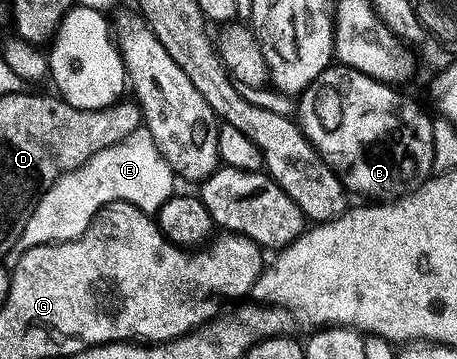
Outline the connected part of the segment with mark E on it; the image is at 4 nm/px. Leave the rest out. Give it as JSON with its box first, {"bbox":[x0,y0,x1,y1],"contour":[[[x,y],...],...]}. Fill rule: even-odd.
{"bbox":[17,127,177,252],"contour":[[[141,127],[131,136],[113,146],[105,147],[83,168],[61,177],[50,188],[35,208],[23,236],[19,236],[17,250],[24,252],[40,246],[54,246],[60,242],[74,242],[87,232],[98,212],[124,204],[140,208],[144,213],[156,215],[176,193],[177,176],[166,163],[150,132]]]}

